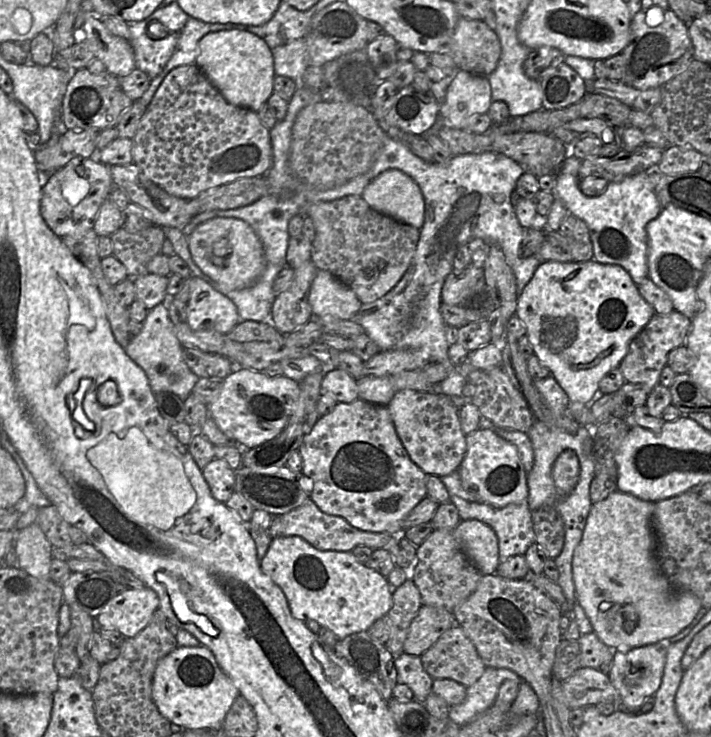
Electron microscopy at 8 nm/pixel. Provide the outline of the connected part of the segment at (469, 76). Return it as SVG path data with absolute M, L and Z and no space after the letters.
M459 70L449 84L444 102L439 107L445 126L464 130L469 120L487 113L491 103L488 78Z

